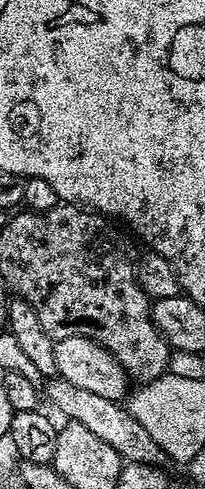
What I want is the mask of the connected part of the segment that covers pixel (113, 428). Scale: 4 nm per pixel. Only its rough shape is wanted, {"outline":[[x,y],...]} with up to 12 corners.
{"outline":[[57,376],[47,398],[123,461],[159,465],[158,444],[125,405]]}

